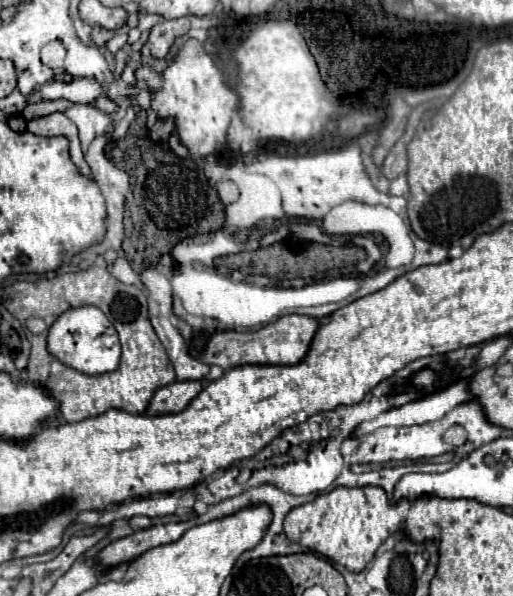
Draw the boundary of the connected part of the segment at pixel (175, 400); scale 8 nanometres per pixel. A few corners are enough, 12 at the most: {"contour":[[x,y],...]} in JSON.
{"contour":[[200,381],[160,387],[146,415],[182,411],[202,389]]}

